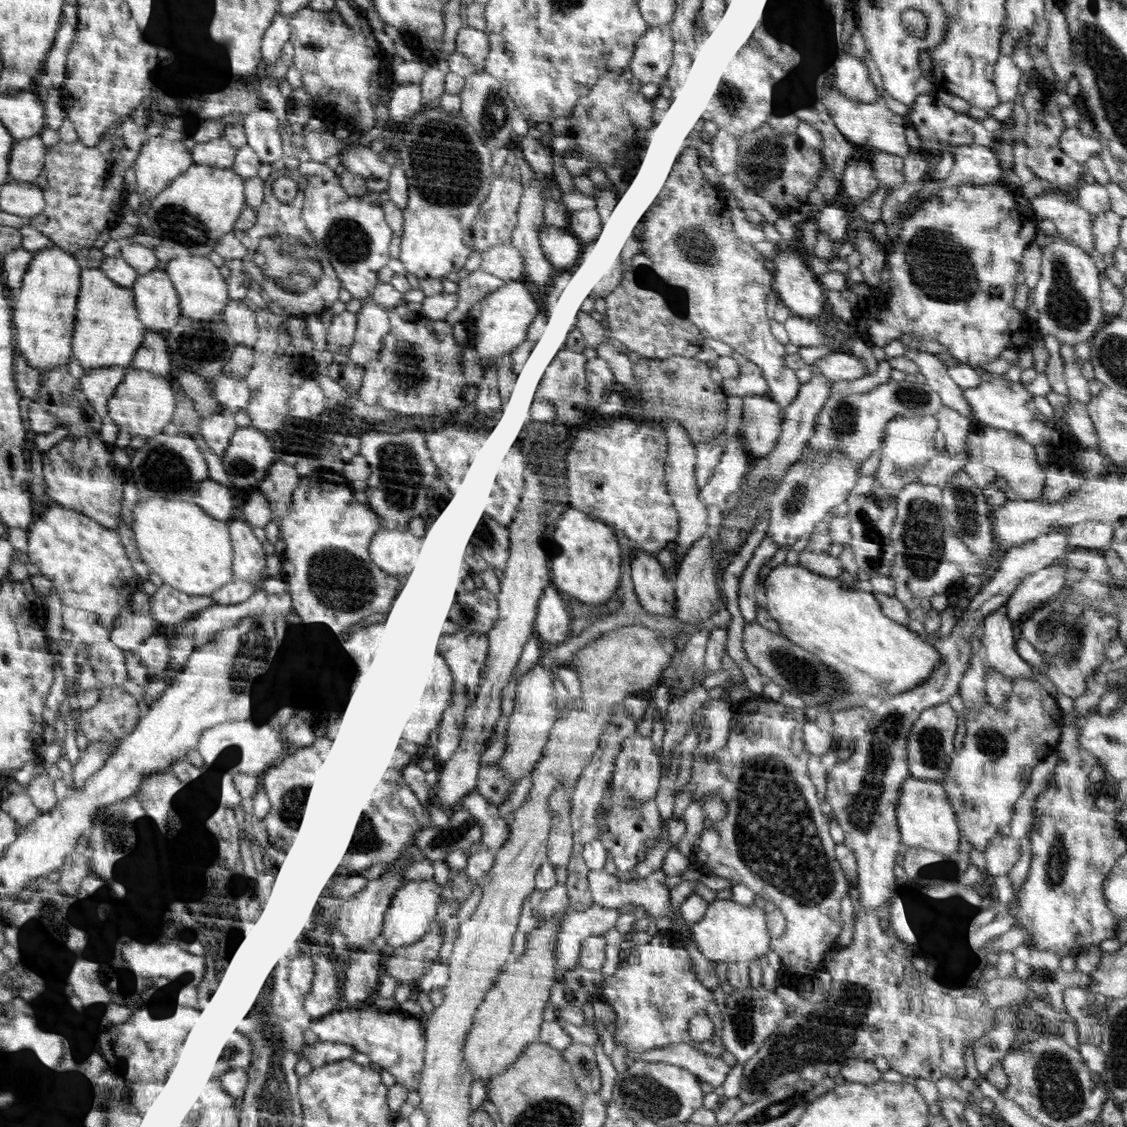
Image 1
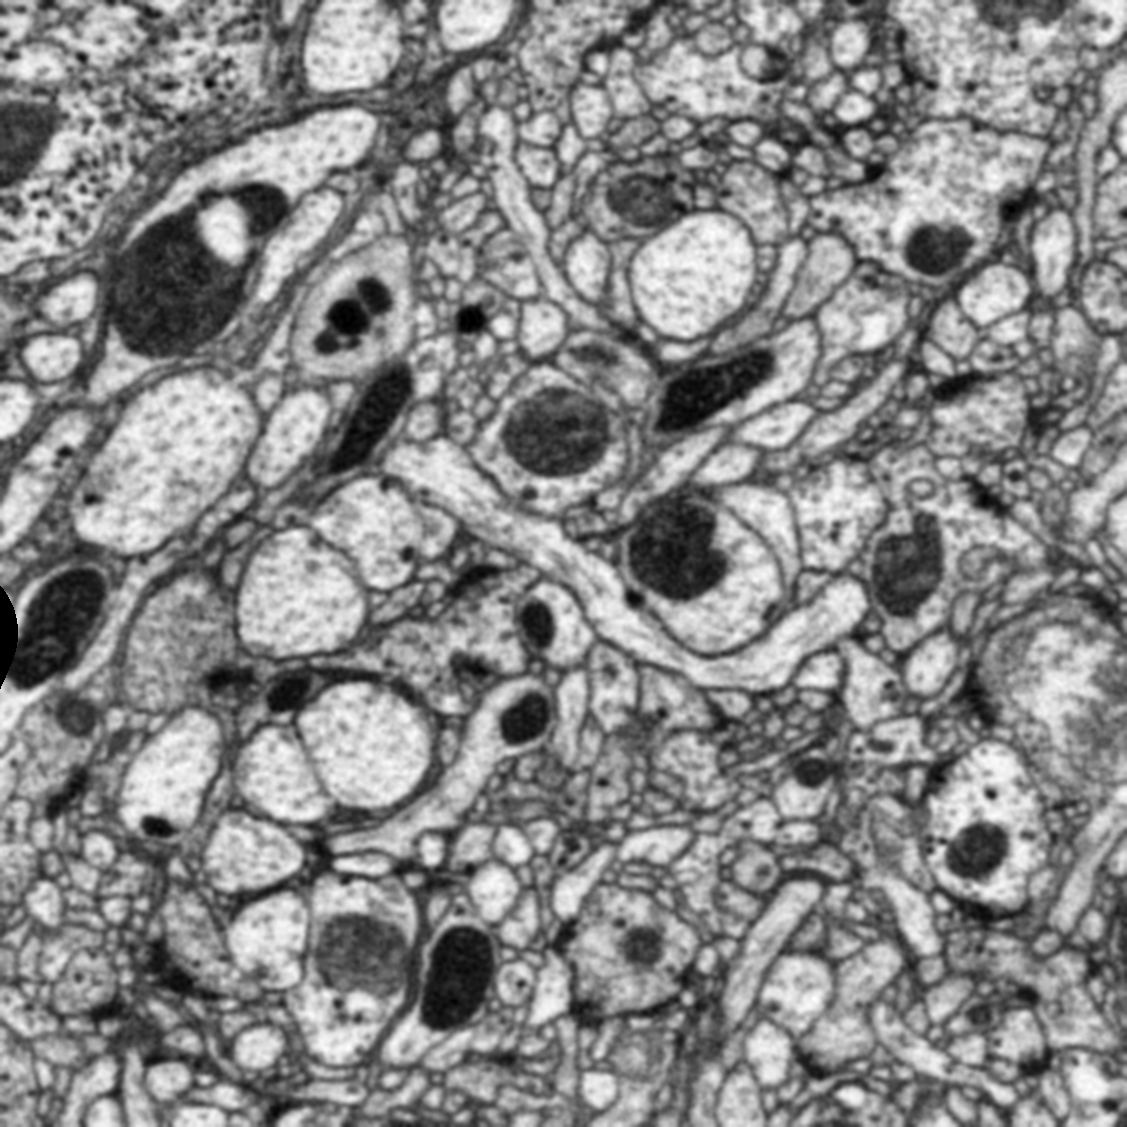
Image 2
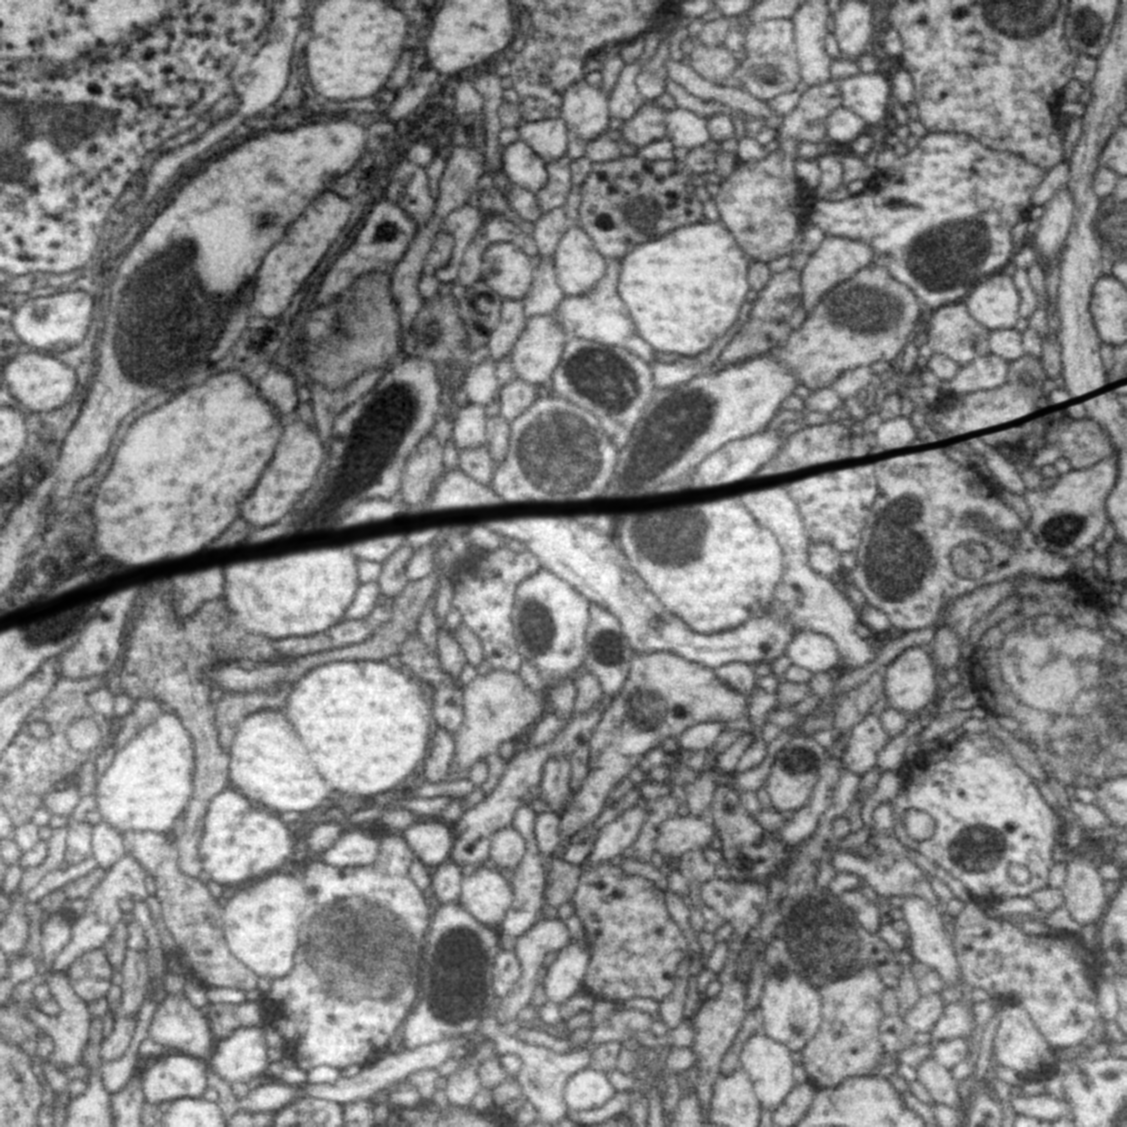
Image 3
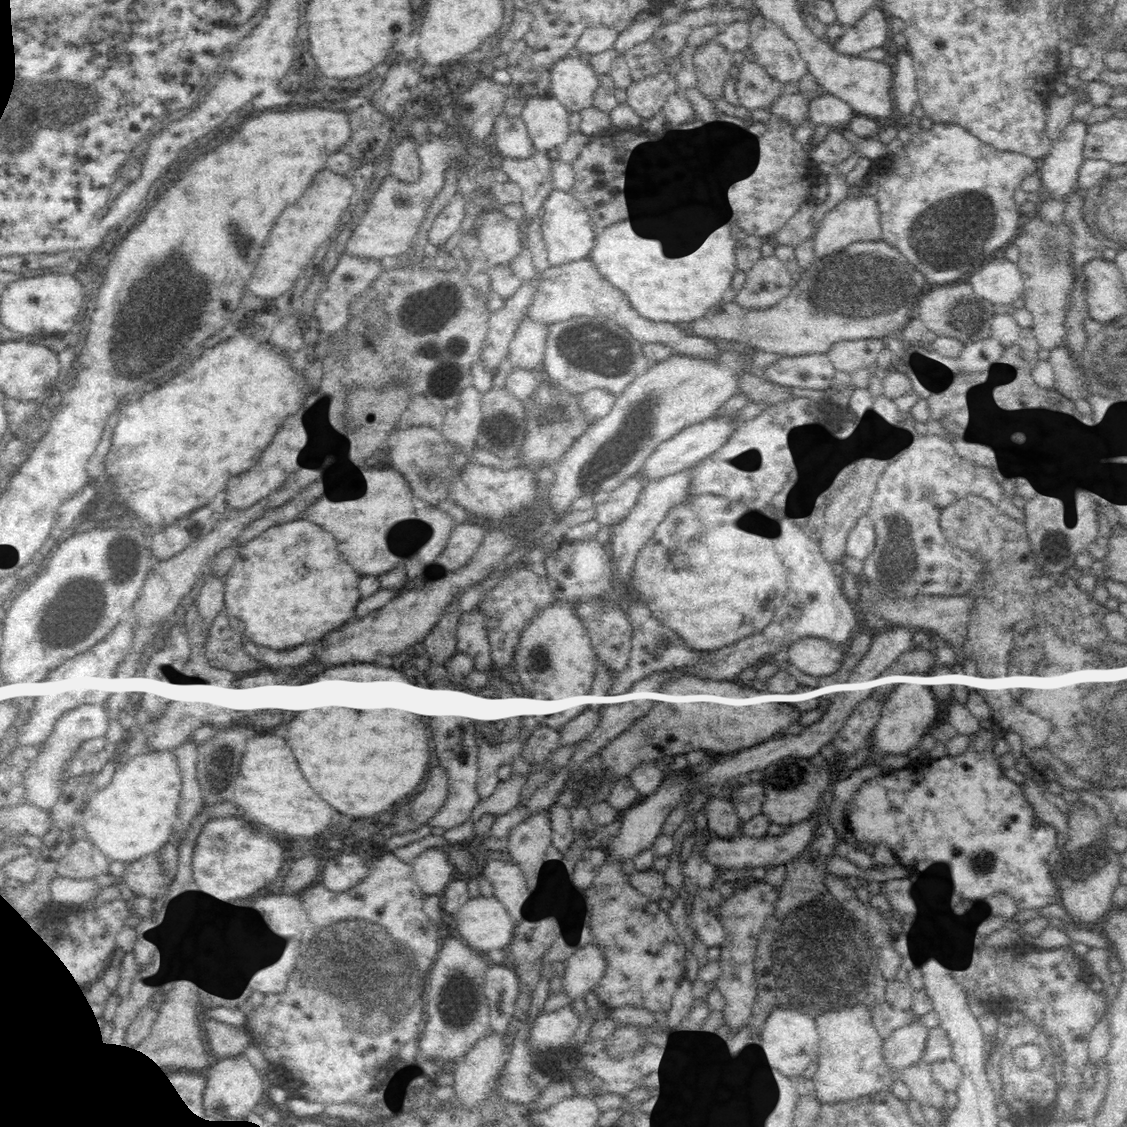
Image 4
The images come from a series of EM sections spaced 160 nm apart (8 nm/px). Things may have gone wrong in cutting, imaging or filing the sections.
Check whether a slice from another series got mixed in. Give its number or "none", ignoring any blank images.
1

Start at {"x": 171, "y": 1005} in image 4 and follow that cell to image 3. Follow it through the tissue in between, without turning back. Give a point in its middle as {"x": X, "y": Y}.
{"x": 176, "y": 1024}

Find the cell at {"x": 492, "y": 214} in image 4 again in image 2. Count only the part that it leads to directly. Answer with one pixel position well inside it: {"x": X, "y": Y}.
{"x": 502, "y": 261}

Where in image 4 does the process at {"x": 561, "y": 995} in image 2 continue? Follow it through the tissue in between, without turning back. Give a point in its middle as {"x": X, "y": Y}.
{"x": 583, "y": 971}

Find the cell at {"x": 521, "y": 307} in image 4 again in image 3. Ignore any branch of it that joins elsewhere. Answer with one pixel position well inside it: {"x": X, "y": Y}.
{"x": 546, "y": 295}

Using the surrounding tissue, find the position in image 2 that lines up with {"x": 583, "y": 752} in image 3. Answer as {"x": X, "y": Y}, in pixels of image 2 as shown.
{"x": 586, "y": 767}

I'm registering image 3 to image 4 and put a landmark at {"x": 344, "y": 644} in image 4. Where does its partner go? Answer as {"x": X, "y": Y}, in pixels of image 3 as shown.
{"x": 340, "y": 634}

